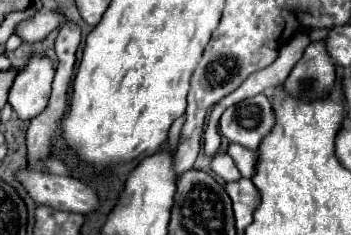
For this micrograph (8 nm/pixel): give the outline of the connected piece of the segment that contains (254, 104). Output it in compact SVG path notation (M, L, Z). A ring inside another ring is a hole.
M266 95L248 97L228 107L220 117L220 133L246 149L256 149L274 125L274 109Z

